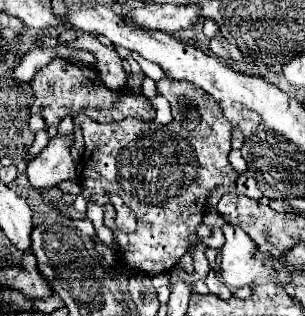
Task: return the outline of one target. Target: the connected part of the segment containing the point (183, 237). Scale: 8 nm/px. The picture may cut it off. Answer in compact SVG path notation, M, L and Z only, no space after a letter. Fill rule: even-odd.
M204 96L200 98L200 102L194 100L190 104L198 110L202 118L200 124L192 132L186 132L184 128L180 130L180 124L184 120L182 110L180 110L180 116L174 116L174 122L168 126L158 126L154 122L144 124L144 122L132 122L132 120L100 124L84 114L74 116L74 124L80 126L84 142L86 142L84 156L82 156L84 168L80 172L82 194L86 200L98 200L98 205L104 210L104 224L113 231L120 262L124 262L128 270L136 270L138 274L154 276L154 274L168 272L170 268L174 268L176 262L182 258L182 254L198 238L196 228L202 222L204 204L206 204L206 198L210 196L210 190L214 186L234 182L240 176L228 160L232 126L224 118L222 108L212 98L206 100ZM108 194L122 196L122 200L134 210L138 226L130 236L124 236L124 233L116 228L115 209L108 200Z

